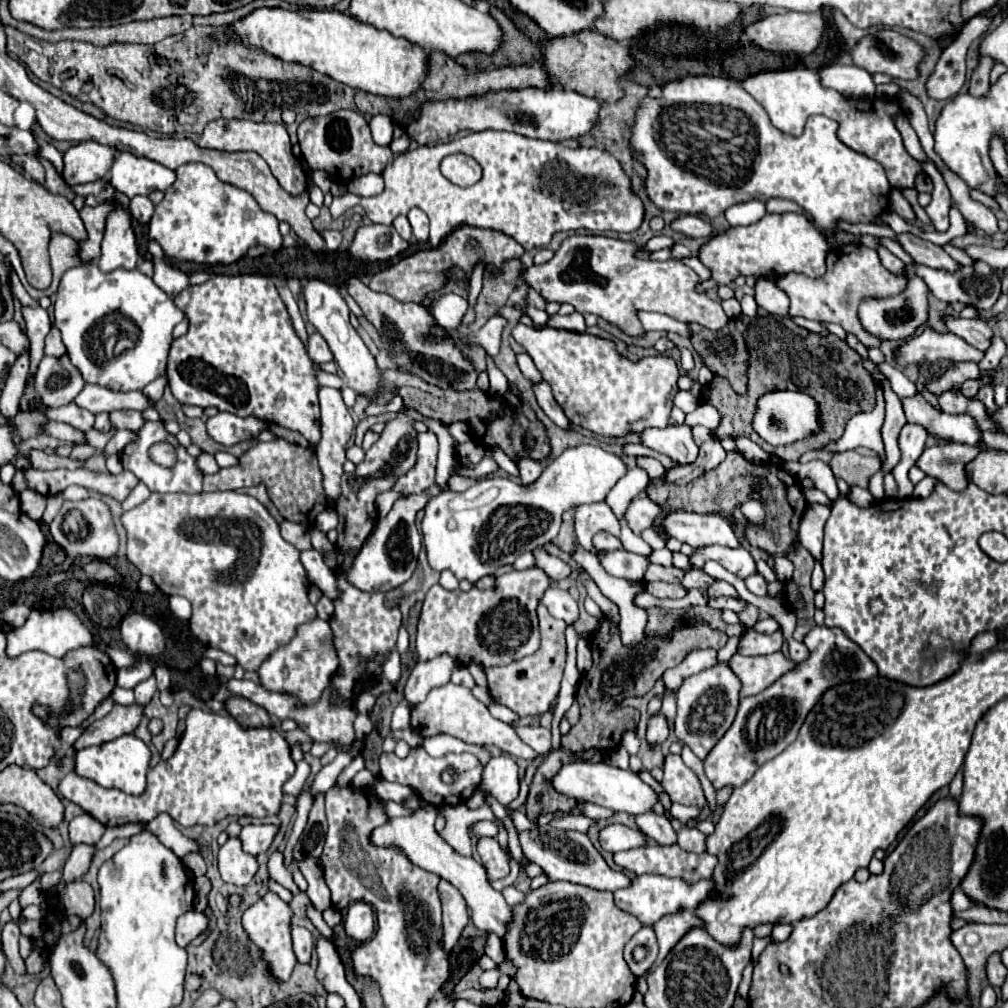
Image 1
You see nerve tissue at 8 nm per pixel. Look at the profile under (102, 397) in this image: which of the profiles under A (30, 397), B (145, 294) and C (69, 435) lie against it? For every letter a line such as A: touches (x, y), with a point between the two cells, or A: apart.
A: touches (79, 392)
B: touches (112, 389)
C: apart

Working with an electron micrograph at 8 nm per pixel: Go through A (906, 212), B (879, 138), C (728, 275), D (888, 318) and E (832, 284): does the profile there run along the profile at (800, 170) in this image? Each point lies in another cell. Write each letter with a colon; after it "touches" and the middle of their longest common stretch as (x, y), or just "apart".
A: touches (889, 197)
B: touches (804, 127)
C: touches (816, 227)
D: apart
E: touches (844, 243)

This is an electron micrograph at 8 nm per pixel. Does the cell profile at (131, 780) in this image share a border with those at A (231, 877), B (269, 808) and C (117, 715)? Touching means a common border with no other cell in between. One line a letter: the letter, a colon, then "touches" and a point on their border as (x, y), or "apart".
A: apart
B: touches (114, 788)
C: touches (103, 742)

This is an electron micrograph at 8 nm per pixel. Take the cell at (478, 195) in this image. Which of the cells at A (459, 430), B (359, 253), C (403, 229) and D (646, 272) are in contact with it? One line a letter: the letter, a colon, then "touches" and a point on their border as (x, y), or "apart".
A: apart
B: touches (382, 223)
C: touches (397, 216)
D: touches (599, 233)

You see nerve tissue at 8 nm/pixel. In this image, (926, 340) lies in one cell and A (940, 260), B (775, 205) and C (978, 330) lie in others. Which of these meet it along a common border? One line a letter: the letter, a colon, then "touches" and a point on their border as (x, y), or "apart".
A: apart
B: apart
C: touches (965, 340)

